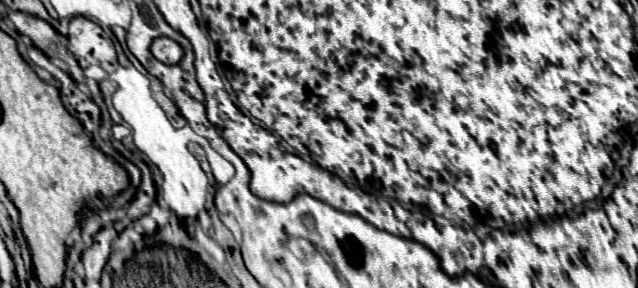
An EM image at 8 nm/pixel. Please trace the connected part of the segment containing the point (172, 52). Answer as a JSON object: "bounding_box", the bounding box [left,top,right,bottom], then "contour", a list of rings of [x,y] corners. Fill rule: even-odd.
{"bounding_box":[150,36,182,64],"contour":[[[158,36],[152,42],[150,52],[156,60],[160,60],[164,64],[178,64],[182,58],[182,48],[172,38],[166,38],[166,36]]]}

